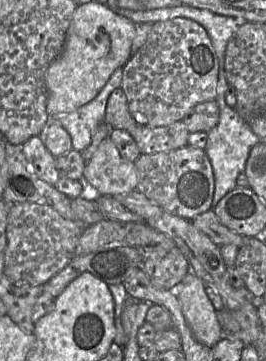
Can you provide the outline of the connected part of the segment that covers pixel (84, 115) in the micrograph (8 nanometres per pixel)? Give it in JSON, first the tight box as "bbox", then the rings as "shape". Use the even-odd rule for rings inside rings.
{"bbox":[50,67,123,152],"shape":[[[123,67],[117,68],[98,95],[70,113],[50,116],[71,136],[72,148],[81,152],[88,147],[97,126],[105,121],[108,98],[122,82]]]}

